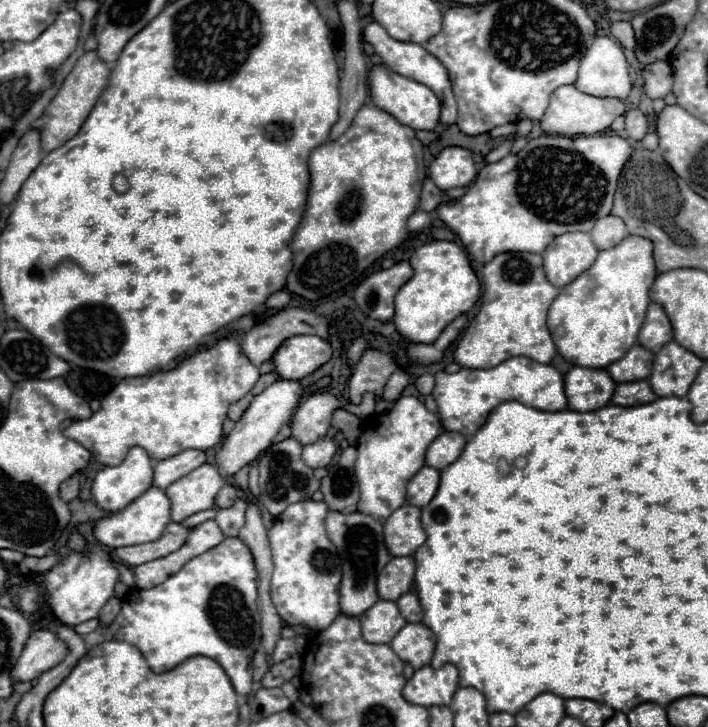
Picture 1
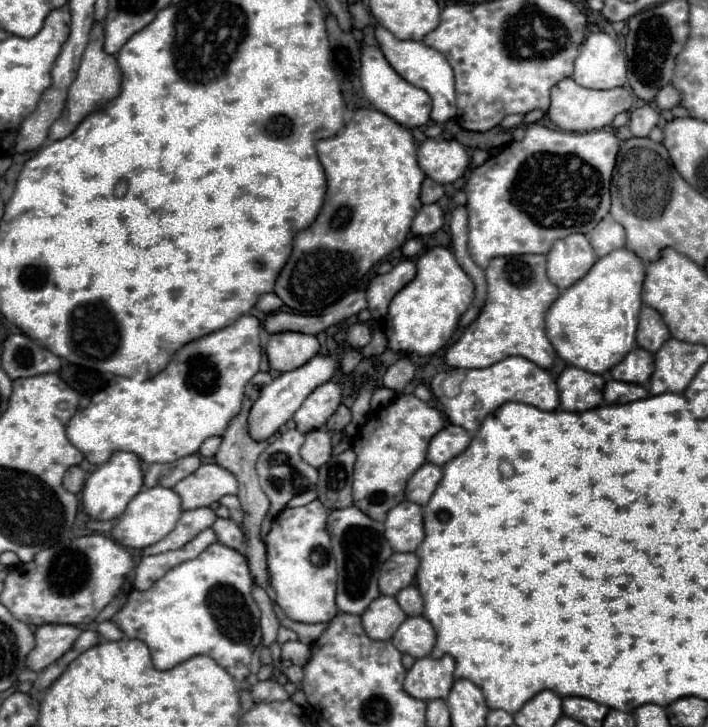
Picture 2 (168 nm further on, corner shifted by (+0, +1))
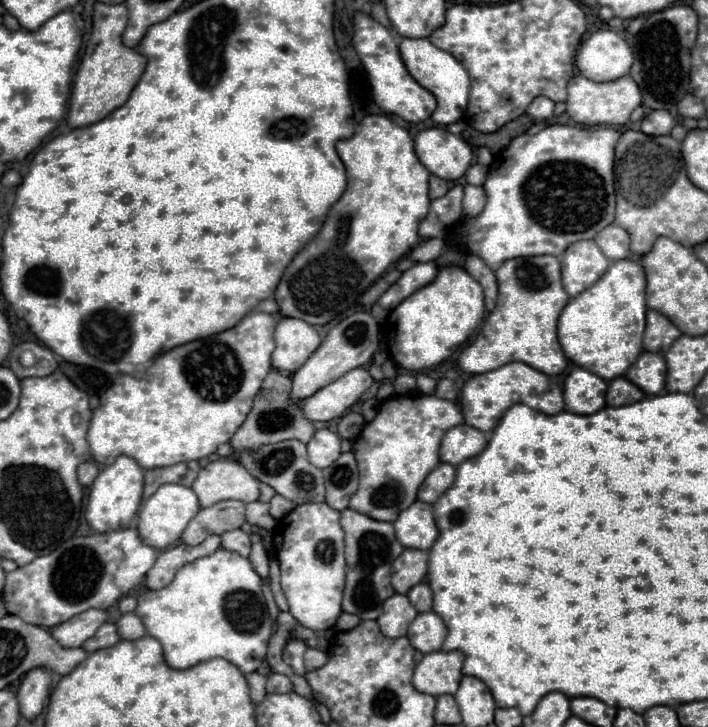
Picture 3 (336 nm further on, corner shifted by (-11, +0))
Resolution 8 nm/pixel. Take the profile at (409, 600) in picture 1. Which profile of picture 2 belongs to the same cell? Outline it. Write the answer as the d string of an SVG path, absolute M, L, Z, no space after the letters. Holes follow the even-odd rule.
M409 585L405 589L401 589L397 595L395 595L399 607L409 615L421 615L423 613L423 603L421 603L421 595L419 595L419 589L415 585Z

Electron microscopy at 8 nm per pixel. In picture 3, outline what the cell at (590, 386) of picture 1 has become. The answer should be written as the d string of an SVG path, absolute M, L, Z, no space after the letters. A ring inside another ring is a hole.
M574 368L564 382L564 404L568 412L592 414L604 408L608 382L584 368Z

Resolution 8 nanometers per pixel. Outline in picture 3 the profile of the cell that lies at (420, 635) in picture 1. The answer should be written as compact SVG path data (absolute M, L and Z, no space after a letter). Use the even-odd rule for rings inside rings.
M422 612L408 626L406 636L416 650L420 650L422 654L430 654L442 648L442 642L446 638L446 626L436 612Z

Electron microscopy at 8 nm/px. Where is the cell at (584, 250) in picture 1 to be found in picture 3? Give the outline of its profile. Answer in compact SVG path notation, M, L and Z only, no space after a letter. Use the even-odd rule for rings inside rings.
M594 240L570 244L562 256L562 284L574 298L584 288L592 286L610 266L610 260L600 252Z

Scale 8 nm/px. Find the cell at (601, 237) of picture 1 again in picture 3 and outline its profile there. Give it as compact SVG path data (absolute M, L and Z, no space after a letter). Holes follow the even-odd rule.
M610 224L602 232L598 232L594 240L610 260L622 260L630 254L630 236L624 228L616 224Z

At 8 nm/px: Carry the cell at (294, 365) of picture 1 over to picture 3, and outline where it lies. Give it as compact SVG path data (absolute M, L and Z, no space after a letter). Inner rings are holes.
M282 318L276 326L276 350L272 354L272 364L284 372L296 372L322 344L318 332L304 320Z

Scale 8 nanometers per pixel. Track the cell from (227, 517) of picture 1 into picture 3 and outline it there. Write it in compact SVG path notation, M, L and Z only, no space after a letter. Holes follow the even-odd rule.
M230 530L222 534L222 546L226 550L234 550L240 556L248 556L250 552L250 536L244 530Z

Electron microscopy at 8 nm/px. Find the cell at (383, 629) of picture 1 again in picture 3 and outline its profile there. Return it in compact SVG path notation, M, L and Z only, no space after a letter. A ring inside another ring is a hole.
M394 594L382 604L382 614L376 620L380 626L380 632L388 638L400 638L406 634L410 622L416 618L416 608L412 608L408 596Z

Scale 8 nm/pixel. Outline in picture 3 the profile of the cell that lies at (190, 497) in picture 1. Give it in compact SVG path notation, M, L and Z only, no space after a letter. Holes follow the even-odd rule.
M218 458L206 464L194 484L192 490L196 492L200 506L212 506L220 500L242 500L254 502L258 500L258 480L238 462L230 462L226 458Z

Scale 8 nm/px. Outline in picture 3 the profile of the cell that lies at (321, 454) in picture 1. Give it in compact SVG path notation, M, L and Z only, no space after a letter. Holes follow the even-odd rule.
M328 428L316 430L312 440L308 442L308 460L316 468L328 468L342 454L340 436Z

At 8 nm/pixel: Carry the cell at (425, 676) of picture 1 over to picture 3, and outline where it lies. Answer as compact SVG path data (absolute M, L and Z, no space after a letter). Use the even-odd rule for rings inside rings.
M432 652L422 658L422 662L414 670L412 686L430 696L442 696L442 694L456 694L458 684L462 680L462 666L464 666L464 654L454 652Z

